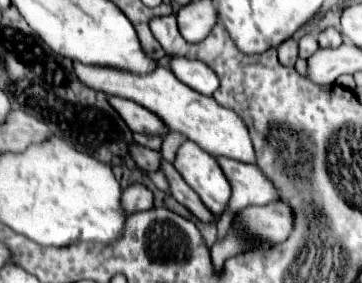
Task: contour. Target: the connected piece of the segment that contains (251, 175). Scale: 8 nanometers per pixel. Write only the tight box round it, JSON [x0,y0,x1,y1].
[214,156,278,238]

